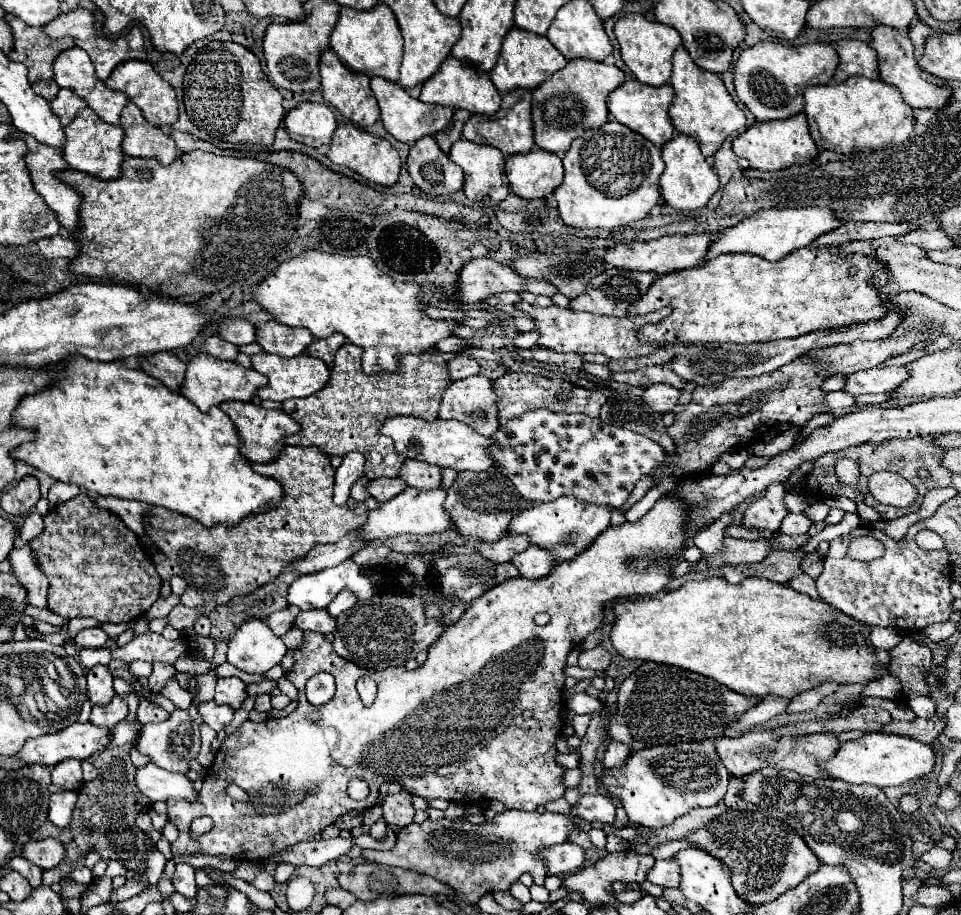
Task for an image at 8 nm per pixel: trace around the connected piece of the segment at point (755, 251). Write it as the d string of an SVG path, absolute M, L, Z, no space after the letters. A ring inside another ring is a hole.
M772 207L772 209L760 209L754 215L742 219L738 225L722 229L716 235L716 239L710 243L704 261L712 259L712 257L718 257L722 253L750 253L750 255L764 257L768 261L778 261L778 259L786 257L788 253L810 245L816 237L836 229L836 225L840 225L840 223L842 221L836 219L834 213L824 209L824 207L802 207L802 209L776 209L776 207Z

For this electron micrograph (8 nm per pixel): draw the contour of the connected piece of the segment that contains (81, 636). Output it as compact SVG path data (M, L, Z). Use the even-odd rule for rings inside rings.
M100 627L82 629L82 631L74 637L74 643L76 643L76 647L80 647L80 649L84 649L84 647L98 649L98 647L104 647L106 641L108 641L108 635L106 635Z

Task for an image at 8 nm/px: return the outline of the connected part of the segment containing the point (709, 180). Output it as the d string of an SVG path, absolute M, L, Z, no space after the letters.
M676 135L674 139L670 139L662 147L662 159L666 163L666 169L660 177L660 193L670 207L682 209L682 211L700 209L718 191L718 177L712 171L712 167L706 163L704 155L700 153L698 143L692 137Z

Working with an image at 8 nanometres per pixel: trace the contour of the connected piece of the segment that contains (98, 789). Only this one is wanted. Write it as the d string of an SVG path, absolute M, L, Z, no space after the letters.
M132 743L126 745L108 745L106 751L96 753L96 757L90 757L90 761L98 767L96 781L84 783L78 791L78 803L72 813L72 821L68 827L60 829L54 823L46 821L36 833L32 833L32 839L46 839L54 837L60 839L66 847L66 861L78 861L82 853L100 853L102 859L116 859L120 861L128 871L138 871L138 875L146 873L146 853L150 851L150 841L146 835L138 829L136 817L140 813L146 813L152 805L152 801L142 795L136 787L134 775L136 767L132 765L128 753L132 749Z

